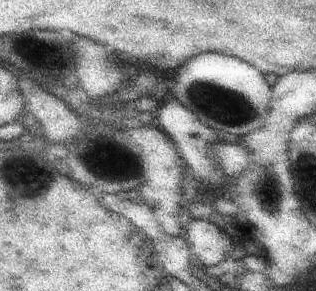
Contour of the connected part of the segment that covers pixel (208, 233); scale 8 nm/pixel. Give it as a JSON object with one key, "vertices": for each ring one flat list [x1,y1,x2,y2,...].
{"vertices":[[192,218,187,228,186,240,202,267,215,267,230,257,235,238,223,232,219,226,207,220]]}

